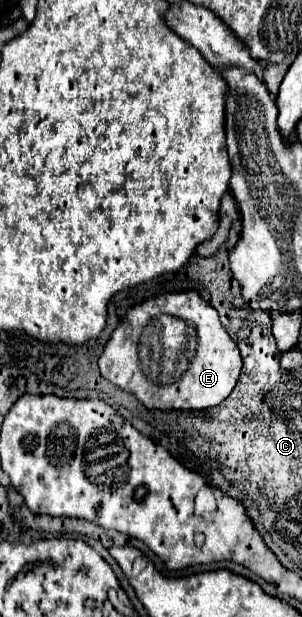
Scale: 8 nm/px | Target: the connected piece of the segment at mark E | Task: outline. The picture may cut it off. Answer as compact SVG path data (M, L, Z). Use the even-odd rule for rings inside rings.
M178 291L178 293L166 292L165 295L149 298L136 307L128 309L120 325L114 329L110 341L106 343L98 359L98 367L104 379L132 393L148 409L194 411L194 409L216 407L232 393L242 369L242 359L236 343L230 339L230 335L226 333L226 329L218 319L218 311L208 301L204 301L198 291ZM159 314L170 314L172 317L192 323L198 335L196 355L192 357L190 367L178 381L170 385L154 385L152 381L146 379L146 375L138 367L138 337L144 327ZM128 327L132 329L130 335L126 335Z

